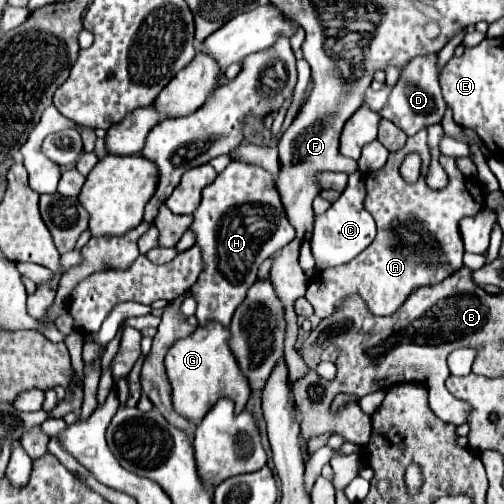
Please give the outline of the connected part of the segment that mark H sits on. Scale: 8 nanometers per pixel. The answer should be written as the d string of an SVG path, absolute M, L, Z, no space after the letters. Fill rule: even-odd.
M232 160L226 170L202 190L202 204L194 212L190 230L196 236L196 246L204 260L204 270L190 288L196 300L194 316L200 326L208 320L218 320L228 326L246 290L256 282L260 264L296 238L296 230L288 222L278 194L274 174L258 164L242 160Z

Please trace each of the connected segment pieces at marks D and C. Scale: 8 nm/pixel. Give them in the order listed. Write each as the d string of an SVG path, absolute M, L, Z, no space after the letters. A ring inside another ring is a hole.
M418 56L416 60L412 60L412 64L408 64L408 68L402 68L400 74L402 76L398 84L392 88L392 96L388 104L380 110L382 118L400 126L406 132L406 136L414 136L418 130L426 126L440 124L446 112L446 104L440 92L440 84L438 84L436 56Z
M354 172L354 174L350 174L348 188L342 192L342 196L324 214L316 216L312 240L310 240L312 254L316 258L316 268L330 268L330 266L346 264L352 258L356 258L364 248L368 248L368 244L372 244L372 240L376 236L376 224L362 206L364 196L366 196L366 190L364 190L362 174ZM354 200L360 200L360 210L356 208Z

